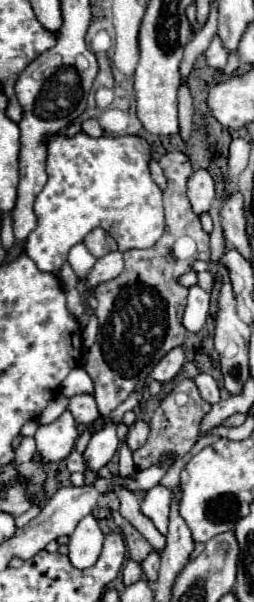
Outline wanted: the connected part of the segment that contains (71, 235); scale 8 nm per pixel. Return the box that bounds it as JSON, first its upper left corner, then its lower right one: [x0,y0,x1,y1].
[24,132,164,276]

